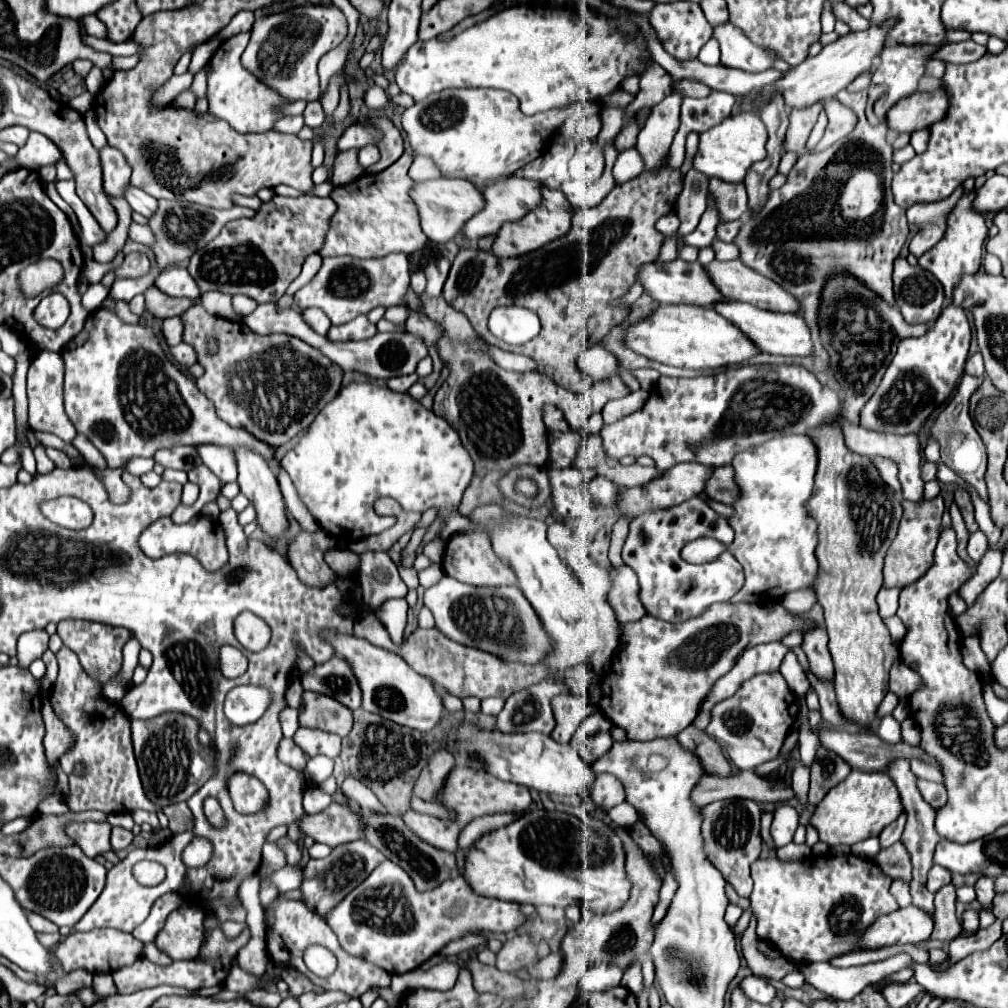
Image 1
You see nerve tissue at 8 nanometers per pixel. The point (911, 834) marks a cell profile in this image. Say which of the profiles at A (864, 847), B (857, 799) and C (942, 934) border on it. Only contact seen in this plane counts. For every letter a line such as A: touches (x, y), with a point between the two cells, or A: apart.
A: apart
B: touches (896, 788)
C: touches (933, 904)

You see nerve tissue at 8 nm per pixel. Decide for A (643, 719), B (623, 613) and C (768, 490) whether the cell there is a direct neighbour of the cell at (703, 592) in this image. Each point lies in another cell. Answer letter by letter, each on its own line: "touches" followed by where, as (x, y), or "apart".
A: touches (689, 618)
B: touches (638, 586)
C: touches (743, 571)

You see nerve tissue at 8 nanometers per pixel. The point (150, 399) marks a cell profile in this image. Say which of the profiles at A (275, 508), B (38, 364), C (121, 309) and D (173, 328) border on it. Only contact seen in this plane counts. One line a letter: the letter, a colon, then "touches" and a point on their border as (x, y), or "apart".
A: touches (254, 449)
B: touches (63, 395)
C: touches (120, 317)
D: touches (162, 340)

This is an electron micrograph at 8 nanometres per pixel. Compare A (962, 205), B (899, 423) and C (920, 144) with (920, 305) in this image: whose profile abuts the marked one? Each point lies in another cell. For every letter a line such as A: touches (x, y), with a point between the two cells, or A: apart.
A: touches (937, 280)
B: touches (941, 312)
C: apart

